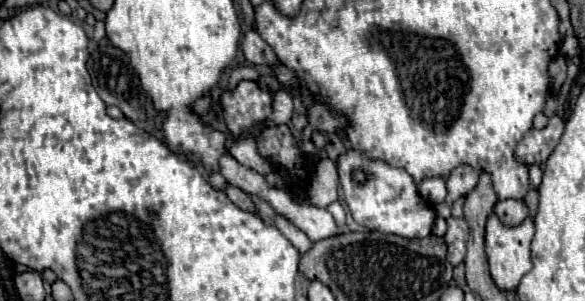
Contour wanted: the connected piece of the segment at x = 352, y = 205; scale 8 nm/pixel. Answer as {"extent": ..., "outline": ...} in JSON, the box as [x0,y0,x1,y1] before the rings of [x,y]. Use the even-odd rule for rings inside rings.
{"extent":[338,150,434,238],"outline":[[[350,150],[338,160],[338,172],[340,172],[340,184],[344,190],[346,204],[352,212],[352,218],[366,226],[368,230],[378,230],[384,234],[396,234],[402,238],[426,238],[432,232],[434,224],[434,210],[420,198],[416,182],[402,170],[392,168],[384,162],[374,162],[364,158],[362,152]],[[354,172],[366,172],[370,178],[364,182],[356,182],[352,178]]]}

